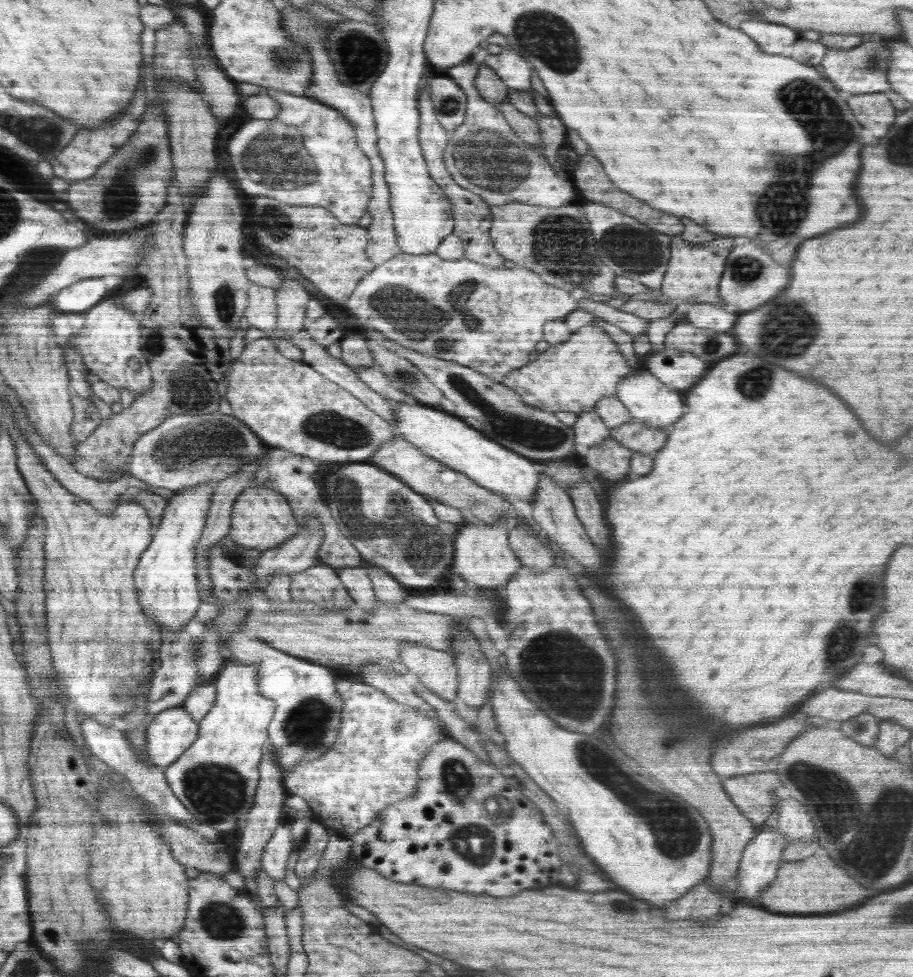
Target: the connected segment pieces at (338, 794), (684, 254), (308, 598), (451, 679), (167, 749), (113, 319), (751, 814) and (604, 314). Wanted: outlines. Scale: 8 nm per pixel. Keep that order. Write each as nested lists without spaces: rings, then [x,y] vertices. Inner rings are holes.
[[[354,678],[336,680],[336,691],[344,701],[338,740],[329,752],[318,760],[303,760],[288,776],[283,786],[288,794],[306,800],[315,820],[331,833],[353,838],[360,829],[372,822],[380,811],[409,798],[418,785],[417,765],[432,746],[448,738],[434,720],[420,714],[416,708],[392,700],[385,692]]]
[[[680,235],[672,236],[670,242],[671,258],[667,265],[661,289],[663,298],[677,303],[714,304],[718,308],[731,309],[719,296],[719,283],[724,273],[725,262],[732,248],[742,245],[746,238],[738,236],[720,237],[702,244],[688,244]]]
[[[317,562],[312,568],[289,577],[291,600],[298,603],[312,602],[316,608],[331,610],[347,610],[355,604],[341,583],[337,571],[324,562]]]
[[[406,644],[400,648],[400,664],[440,698],[453,702],[458,690],[458,669],[452,654],[442,650]]]
[[[183,707],[168,708],[157,714],[146,726],[146,760],[151,765],[171,766],[198,739],[199,722]]]
[[[114,294],[112,298],[104,300],[104,304],[88,309],[85,314],[84,327],[72,337],[71,344],[62,346],[64,352],[74,348],[80,356],[85,368],[102,382],[110,384],[120,390],[130,390],[134,397],[147,394],[152,384],[152,375],[144,356],[141,344],[138,314],[130,314],[130,310],[123,308],[122,294]]]
[[[772,771],[723,780],[729,800],[756,828],[762,828],[765,820],[772,814],[771,795],[780,785],[780,777]]]
[[[590,299],[580,300],[578,308],[590,311],[597,317],[616,326],[616,328],[628,333],[633,338],[642,337],[643,335],[647,336],[649,321],[644,318],[634,316],[620,309],[610,308],[606,304],[600,304],[600,302],[594,302]]]

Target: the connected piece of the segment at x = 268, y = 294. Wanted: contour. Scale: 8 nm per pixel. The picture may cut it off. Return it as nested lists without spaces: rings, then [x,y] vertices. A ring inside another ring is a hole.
[[[251,284],[247,291],[248,309],[244,310],[244,318],[251,326],[267,334],[276,331],[277,327],[277,290]]]

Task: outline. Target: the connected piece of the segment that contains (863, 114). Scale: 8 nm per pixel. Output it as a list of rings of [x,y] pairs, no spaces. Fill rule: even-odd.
[[[884,92],[845,96],[854,118],[876,138],[882,138],[896,118],[896,110],[892,108],[888,96],[889,93]]]

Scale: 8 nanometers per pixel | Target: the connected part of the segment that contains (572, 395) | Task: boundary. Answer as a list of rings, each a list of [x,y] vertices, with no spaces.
[[[589,325],[572,333],[566,342],[562,342],[558,346],[549,346],[538,355],[538,360],[528,362],[526,366],[508,373],[501,383],[509,390],[516,392],[523,404],[530,408],[550,410],[553,413],[574,412],[578,415],[582,412],[592,412],[596,408],[596,404],[604,398],[616,397],[616,386],[620,380],[624,380],[632,372],[632,368],[618,350],[618,344],[602,328]]]

